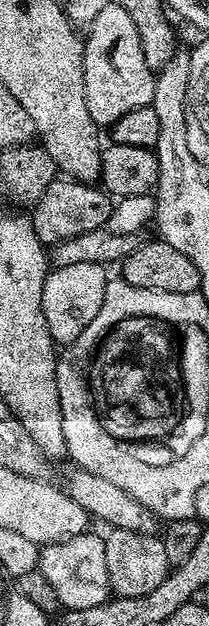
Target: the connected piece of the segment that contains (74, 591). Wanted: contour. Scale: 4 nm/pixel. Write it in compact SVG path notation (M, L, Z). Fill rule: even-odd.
M92 531L43 546L38 557L38 569L46 575L47 582L54 588L65 610L86 610L88 607L98 606L111 594L104 537L96 536Z

